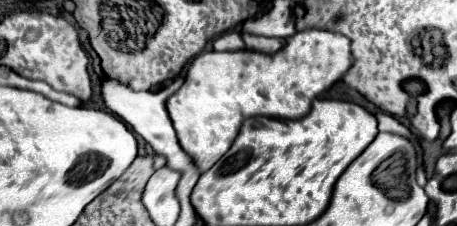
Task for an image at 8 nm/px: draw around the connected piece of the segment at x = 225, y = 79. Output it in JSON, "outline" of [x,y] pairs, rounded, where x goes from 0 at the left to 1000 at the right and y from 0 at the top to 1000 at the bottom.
{"outline":[[[670,128],[652,137],[643,164],[626,173],[626,199],[608,235],[565,235],[565,226],[508,226],[508,235],[477,235],[477,226],[446,226],[438,235],[411,296],[403,376],[368,438],[368,500],[389,588],[398,659],[420,695],[433,757],[451,757],[477,712],[508,642],[512,606],[534,527],[582,509],[604,527],[656,527],[678,491],[683,447],[713,394],[722,394],[735,358],[770,288],[770,226],[766,173],[748,146],[726,146],[713,128]]]}

